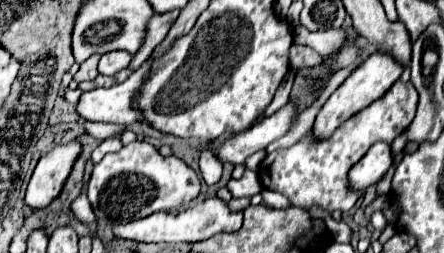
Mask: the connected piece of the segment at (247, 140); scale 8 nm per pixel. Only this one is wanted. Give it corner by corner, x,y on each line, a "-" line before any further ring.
288,101
276,113
264,117
244,133
238,133
236,137
226,139
216,149
216,155
220,161
228,161
234,165
244,163
256,151
266,149
268,143
284,137
294,127
296,119
298,119
298,105
294,101

